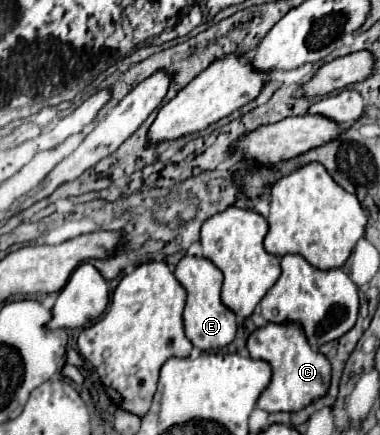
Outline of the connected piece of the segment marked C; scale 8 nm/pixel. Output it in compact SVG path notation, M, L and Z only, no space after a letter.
M269 322L257 328L247 340L247 350L251 358L267 360L273 370L271 384L261 392L257 400L257 406L265 412L297 412L329 390L331 364L321 352L309 346L305 332L297 322Z

